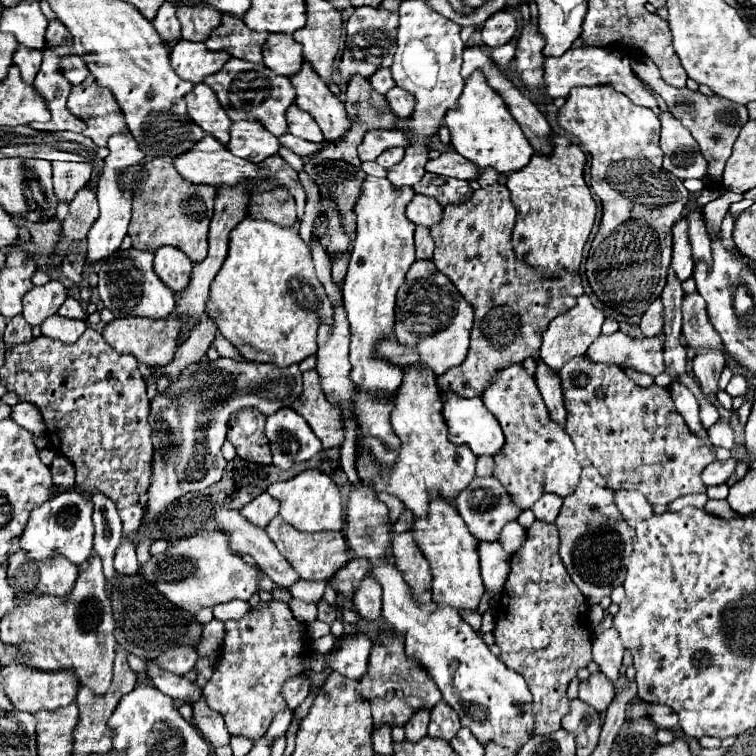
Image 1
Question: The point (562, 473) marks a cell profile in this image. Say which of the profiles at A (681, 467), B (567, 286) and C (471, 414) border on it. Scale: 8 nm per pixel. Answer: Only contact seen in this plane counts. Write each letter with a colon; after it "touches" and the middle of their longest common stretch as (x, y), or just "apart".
A: touches (574, 446)
B: touches (495, 372)
C: touches (498, 423)

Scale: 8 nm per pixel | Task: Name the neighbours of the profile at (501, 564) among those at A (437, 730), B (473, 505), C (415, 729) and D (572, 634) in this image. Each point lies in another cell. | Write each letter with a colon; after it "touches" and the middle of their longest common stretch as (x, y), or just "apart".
A: apart
B: touches (488, 541)
C: apart
D: touches (507, 575)

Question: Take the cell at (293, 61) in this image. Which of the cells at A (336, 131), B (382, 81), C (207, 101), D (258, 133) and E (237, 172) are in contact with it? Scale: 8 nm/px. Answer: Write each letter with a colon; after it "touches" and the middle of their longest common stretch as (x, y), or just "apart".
A: touches (297, 69)
B: apart
C: apart
D: apart
E: apart

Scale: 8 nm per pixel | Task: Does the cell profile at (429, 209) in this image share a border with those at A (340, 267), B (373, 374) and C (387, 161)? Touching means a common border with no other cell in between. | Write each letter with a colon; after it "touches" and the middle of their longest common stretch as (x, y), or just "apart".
A: apart
B: touches (405, 211)
C: apart

